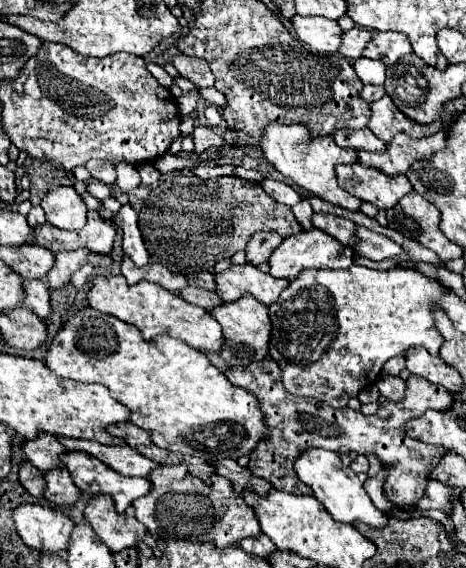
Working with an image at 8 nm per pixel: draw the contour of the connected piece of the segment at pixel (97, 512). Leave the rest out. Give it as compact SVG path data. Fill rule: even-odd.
M103 494L87 504L85 518L111 552L137 548L137 544L147 536L147 528L137 518L117 514L113 500Z

